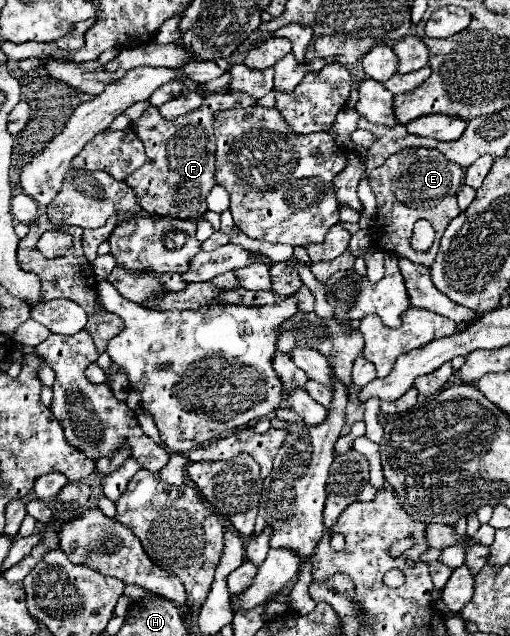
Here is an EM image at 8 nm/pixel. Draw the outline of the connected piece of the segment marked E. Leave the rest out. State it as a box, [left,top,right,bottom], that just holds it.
[369,147,465,267]

